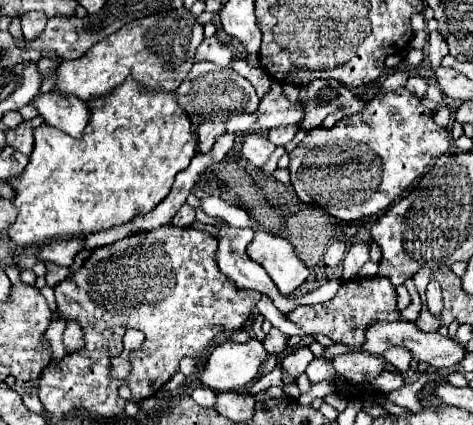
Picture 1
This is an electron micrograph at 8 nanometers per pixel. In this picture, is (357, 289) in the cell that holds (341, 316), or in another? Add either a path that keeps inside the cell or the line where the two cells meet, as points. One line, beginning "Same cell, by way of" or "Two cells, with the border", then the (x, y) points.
Same cell, by way of (345, 299)

